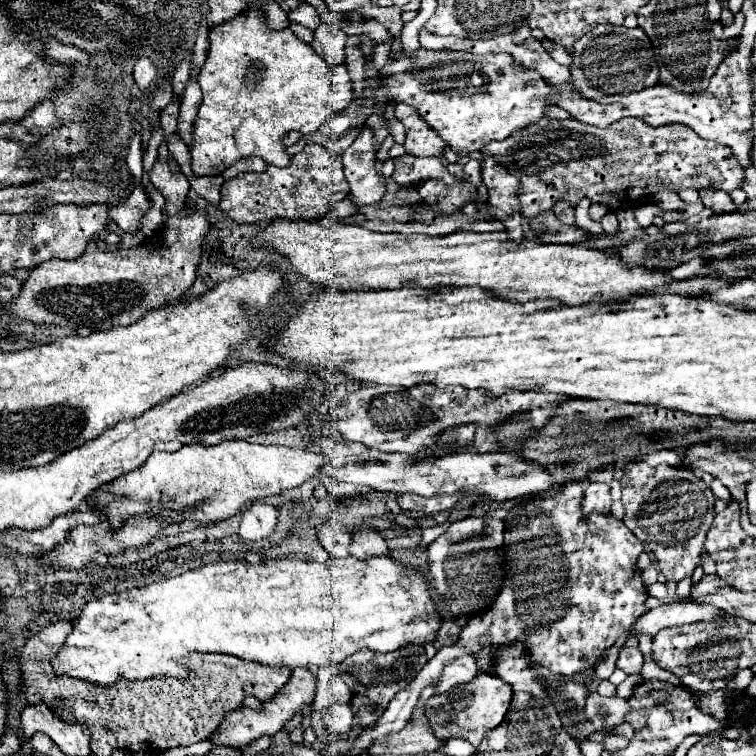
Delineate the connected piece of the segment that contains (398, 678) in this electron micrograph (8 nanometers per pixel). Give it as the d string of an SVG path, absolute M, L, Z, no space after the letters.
M406 646L406 648L400 648L390 654L376 654L370 650L362 650L358 654L348 656L342 662L340 676L354 694L368 696L376 708L386 708L388 702L392 700L392 696L396 694L396 690L408 686L410 680L422 670L424 664L426 664L426 652L422 646Z

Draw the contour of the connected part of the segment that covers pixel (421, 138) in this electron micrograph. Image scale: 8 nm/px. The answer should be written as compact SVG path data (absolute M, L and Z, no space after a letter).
M408 104L396 106L396 118L406 126L406 142L404 148L412 156L442 156L446 144L440 136L422 122Z

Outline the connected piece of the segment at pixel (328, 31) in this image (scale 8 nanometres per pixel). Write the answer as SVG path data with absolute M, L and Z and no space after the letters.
M320 24L314 30L314 40L310 46L330 66L340 66L340 64L344 64L344 42L346 42L346 38L348 36L342 30L338 30L336 26Z

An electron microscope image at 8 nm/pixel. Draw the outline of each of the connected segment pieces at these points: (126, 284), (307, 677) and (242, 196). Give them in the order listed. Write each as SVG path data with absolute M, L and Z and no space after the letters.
M166 140L158 148L158 158L150 170L154 188L166 198L166 226L162 234L140 246L120 248L114 252L102 252L96 244L88 244L80 260L50 260L36 266L30 278L24 282L20 296L4 304L4 318L24 318L34 324L60 324L84 332L110 330L112 326L128 326L138 322L146 312L160 308L164 302L172 302L184 296L196 278L196 268L202 254L202 238L210 224L206 212L184 212L188 196L188 178L182 172L172 170L168 162Z
M294 668L292 676L288 680L288 684L270 700L262 702L260 710L252 710L252 708L238 708L234 712L228 712L226 718L222 720L220 728L222 732L218 736L210 736L210 740L214 740L218 746L234 746L234 748L242 748L248 742L260 738L260 736L274 736L278 734L284 724L302 710L304 704L310 704L314 698L314 686L316 686L316 676L308 670L308 668Z
M306 144L302 152L290 158L290 166L266 166L264 172L244 172L220 188L220 210L226 218L238 224L264 224L272 218L316 220L328 212L330 203L348 196L341 156L336 156L320 144Z

